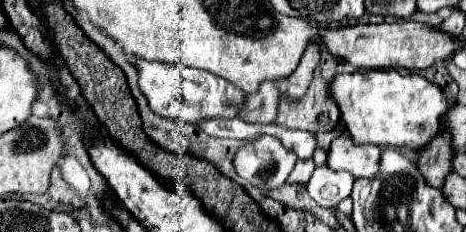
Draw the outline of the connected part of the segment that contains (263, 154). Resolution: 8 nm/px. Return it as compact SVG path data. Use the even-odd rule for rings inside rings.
M258 136L234 154L236 172L260 190L280 188L296 164L296 154L286 150L274 136Z

